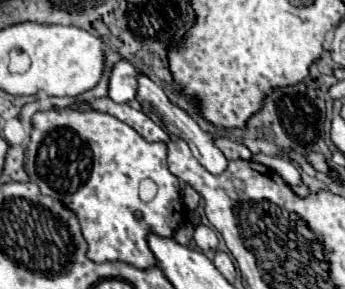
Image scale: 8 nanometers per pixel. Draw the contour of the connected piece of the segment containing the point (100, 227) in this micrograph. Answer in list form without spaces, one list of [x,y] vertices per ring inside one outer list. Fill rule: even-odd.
[[[74,107],[42,111],[32,117],[32,125],[34,131],[32,131],[30,145],[26,147],[24,167],[30,175],[30,181],[36,181],[44,195],[62,201],[68,209],[72,209],[78,215],[84,239],[88,241],[88,257],[96,263],[120,259],[140,269],[152,267],[156,259],[146,243],[148,231],[152,229],[162,237],[172,237],[176,227],[184,221],[184,213],[186,213],[180,199],[180,183],[168,171],[166,143],[164,141],[150,143],[144,137],[140,137],[132,127],[116,119],[114,115],[100,113],[92,107],[88,107],[86,111]],[[146,177],[158,183],[158,193],[152,201],[142,201],[138,197],[138,183]]]

